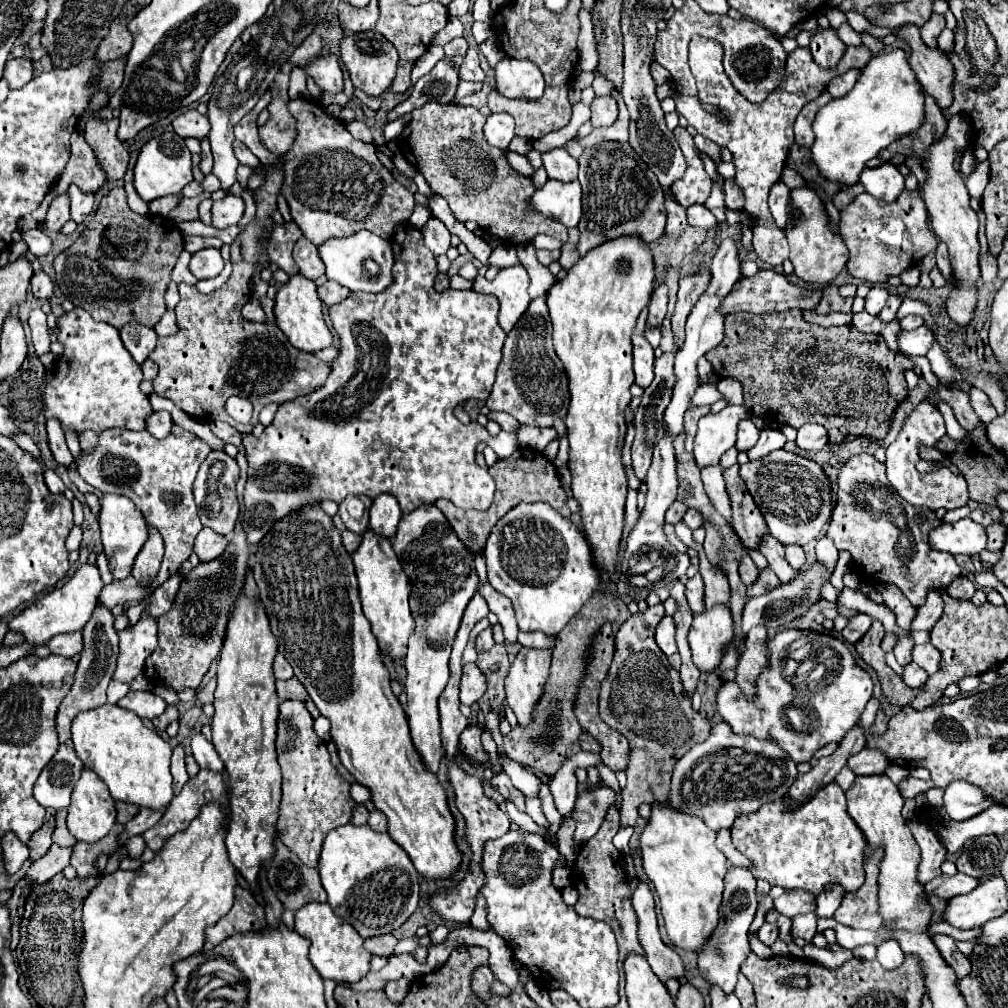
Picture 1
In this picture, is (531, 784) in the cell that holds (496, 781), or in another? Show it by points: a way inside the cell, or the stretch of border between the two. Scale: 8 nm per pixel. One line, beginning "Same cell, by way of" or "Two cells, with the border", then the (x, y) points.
Two cells, with the border (503, 774), (506, 774), (508, 775), (508, 777), (510, 777), (512, 783), (524, 794), (524, 797), (526, 798)

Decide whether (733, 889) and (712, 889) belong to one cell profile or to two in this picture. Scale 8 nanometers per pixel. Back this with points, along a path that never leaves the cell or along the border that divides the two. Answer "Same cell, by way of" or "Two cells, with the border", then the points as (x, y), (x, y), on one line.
Two cells, with the border (698, 954), (708, 944), (708, 939), (711, 938), (712, 933), (716, 928), (716, 925), (718, 925), (719, 923), (723, 901), (724, 879), (730, 865)

